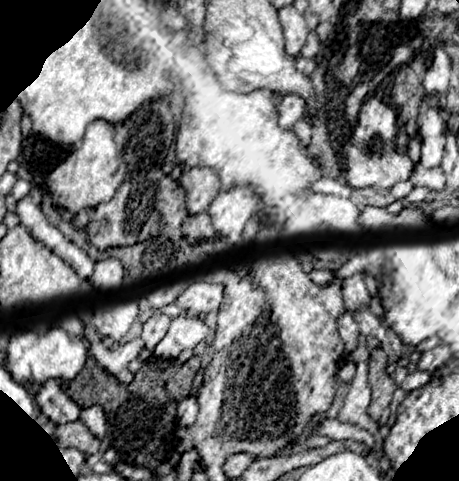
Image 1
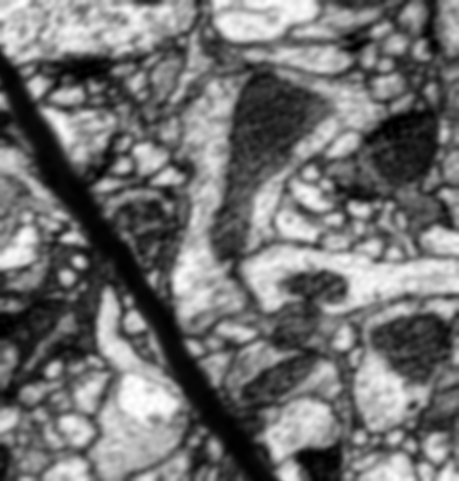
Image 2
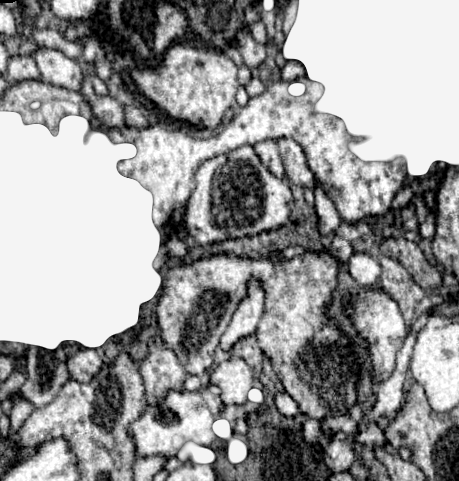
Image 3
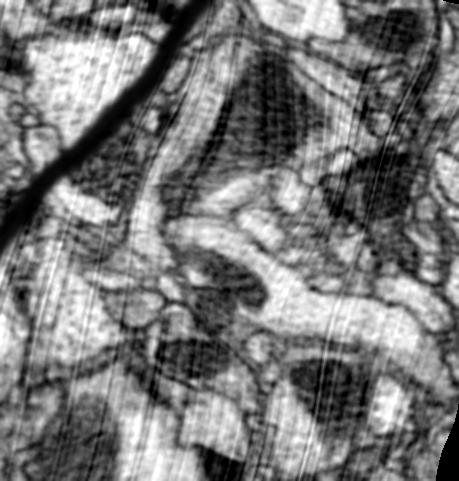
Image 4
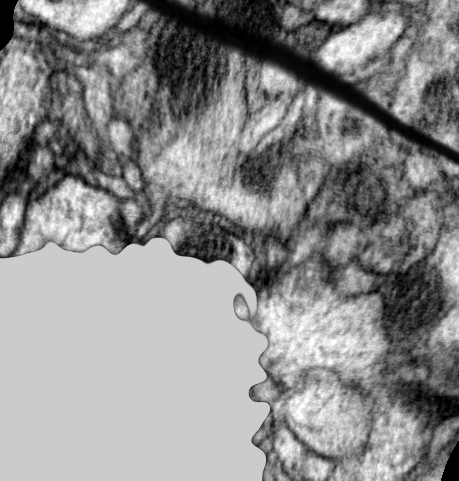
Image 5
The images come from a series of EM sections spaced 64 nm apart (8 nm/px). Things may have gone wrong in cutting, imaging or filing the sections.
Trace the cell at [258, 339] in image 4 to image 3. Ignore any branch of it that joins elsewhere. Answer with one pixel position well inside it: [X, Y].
[83, 365]

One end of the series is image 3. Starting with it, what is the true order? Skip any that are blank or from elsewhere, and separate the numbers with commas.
3, 5, 1, 2, 4

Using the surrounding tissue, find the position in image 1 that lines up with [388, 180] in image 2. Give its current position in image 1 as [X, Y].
[133, 396]

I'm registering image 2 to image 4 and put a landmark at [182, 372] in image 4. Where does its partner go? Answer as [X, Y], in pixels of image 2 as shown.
[271, 396]

